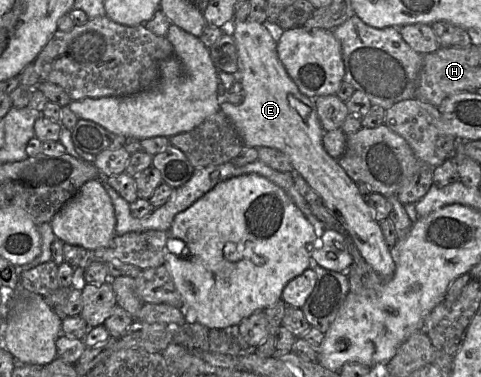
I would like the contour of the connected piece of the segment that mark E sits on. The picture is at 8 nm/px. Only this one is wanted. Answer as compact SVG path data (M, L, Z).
M250 19L233 21L232 36L235 40L238 55L238 71L241 73L242 94L244 100L239 105L228 102L220 103L220 110L231 121L245 147L272 147L282 151L289 158L293 173L301 175L307 183L322 197L323 205L328 208L351 235L360 254L383 279L391 277L395 263L390 248L385 241L379 222L374 218L371 208L358 190L357 184L347 175L338 160L331 157L323 146L323 130L315 102L302 94L287 73L277 54L277 42L262 23Z

